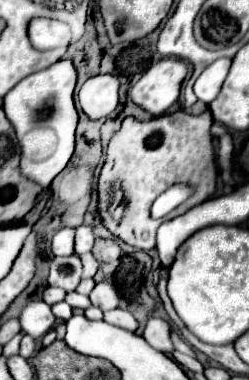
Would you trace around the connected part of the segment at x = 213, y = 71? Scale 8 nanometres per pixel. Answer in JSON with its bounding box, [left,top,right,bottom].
[193,59,231,103]

